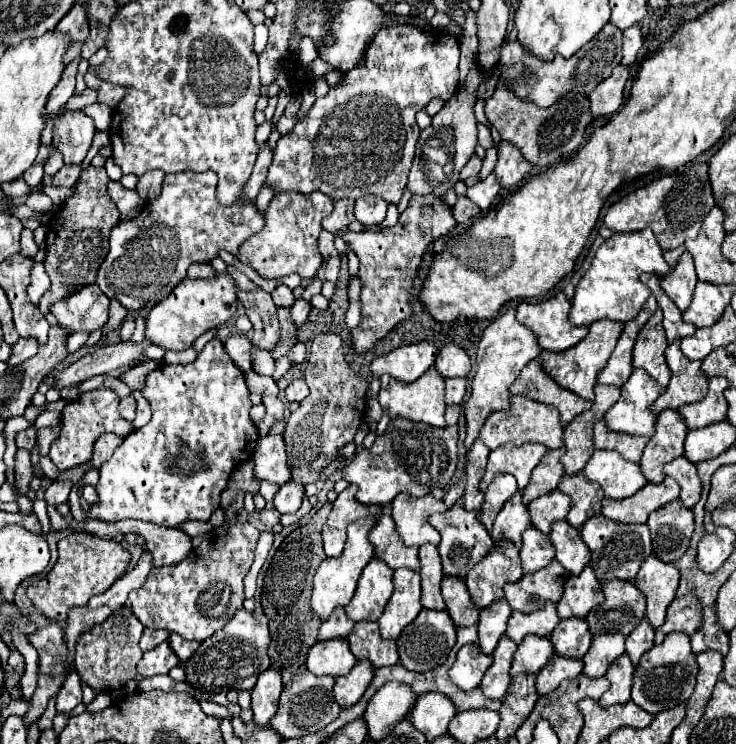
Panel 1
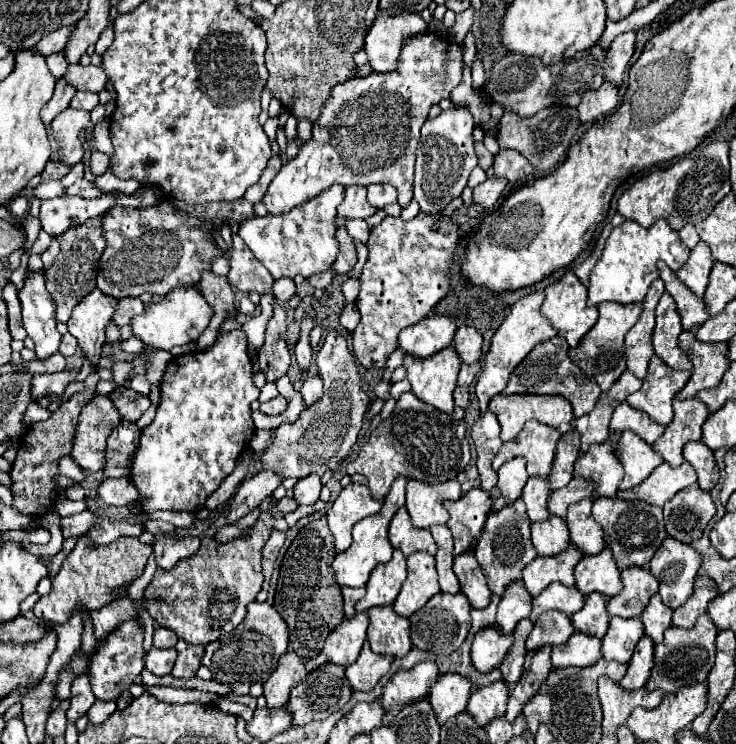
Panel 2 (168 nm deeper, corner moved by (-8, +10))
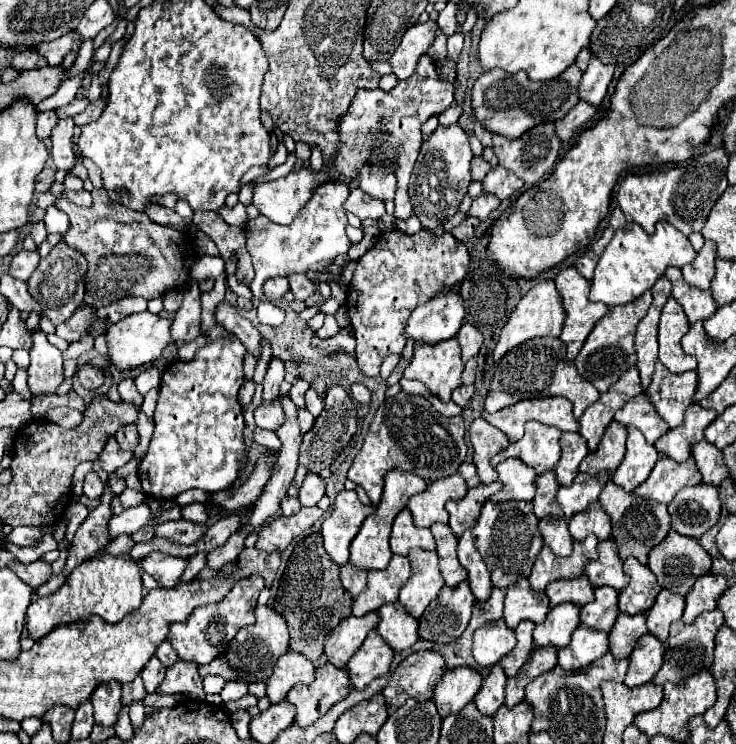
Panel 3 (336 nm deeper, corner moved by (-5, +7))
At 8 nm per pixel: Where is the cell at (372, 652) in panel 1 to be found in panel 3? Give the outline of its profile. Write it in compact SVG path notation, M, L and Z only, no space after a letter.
M385 603L377 609L379 613L379 625L377 625L377 633L385 639L385 643L395 651L405 651L411 645L415 645L415 641L419 639L417 635L417 619L411 617L401 603Z

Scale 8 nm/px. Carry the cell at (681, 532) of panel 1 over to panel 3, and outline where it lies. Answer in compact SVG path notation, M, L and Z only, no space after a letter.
M705 483L681 489L669 503L671 529L693 539L699 539L707 529L711 529L719 521L719 513L719 491Z

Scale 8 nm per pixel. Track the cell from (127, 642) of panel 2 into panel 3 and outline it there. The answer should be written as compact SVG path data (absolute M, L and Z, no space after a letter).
M101 683L91 695L91 703L95 709L95 723L111 727L121 709L121 683Z

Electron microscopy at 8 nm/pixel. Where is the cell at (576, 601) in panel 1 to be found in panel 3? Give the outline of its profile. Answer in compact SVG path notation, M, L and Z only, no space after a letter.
M613 539L599 543L597 559L585 563L583 577L587 577L593 587L609 585L615 591L621 591L627 587L629 579L623 573L623 561L617 555L617 545L613 543Z

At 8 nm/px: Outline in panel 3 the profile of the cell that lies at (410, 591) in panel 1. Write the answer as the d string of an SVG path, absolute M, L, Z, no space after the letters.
M411 549L409 551L411 577L399 591L399 601L413 617L419 617L425 607L439 595L439 589L445 585L437 565L435 551Z

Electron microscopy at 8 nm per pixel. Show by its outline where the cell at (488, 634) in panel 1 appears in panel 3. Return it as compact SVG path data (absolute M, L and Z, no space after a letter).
M519 579L507 587L503 621L509 629L515 629L519 621L541 623L549 611L549 599L543 593L531 589L527 579Z

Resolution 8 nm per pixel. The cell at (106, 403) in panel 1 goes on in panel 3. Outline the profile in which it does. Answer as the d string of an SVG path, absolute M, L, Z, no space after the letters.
M109 437L107 443L105 443L105 447L103 447L103 451L101 451L101 455L99 455L99 465L101 465L103 471L113 473L115 469L123 467L123 465L129 463L131 459L133 459L133 453L123 453L123 451L119 449L117 441L115 441L113 437Z

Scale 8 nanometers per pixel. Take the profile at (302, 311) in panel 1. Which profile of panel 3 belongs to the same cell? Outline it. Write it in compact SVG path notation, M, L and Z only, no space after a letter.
M301 377L293 381L291 391L289 391L289 397L291 397L291 401L293 401L297 407L305 407L305 391L307 391L309 387L311 387L309 381L305 381L305 379L301 379Z

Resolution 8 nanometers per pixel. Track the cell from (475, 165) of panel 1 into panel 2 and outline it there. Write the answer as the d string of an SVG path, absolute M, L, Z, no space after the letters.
M476 142L474 148L476 148L476 156L478 156L478 166L480 166L482 170L488 170L488 168L492 166L492 162L494 162L494 156L484 148L482 142Z

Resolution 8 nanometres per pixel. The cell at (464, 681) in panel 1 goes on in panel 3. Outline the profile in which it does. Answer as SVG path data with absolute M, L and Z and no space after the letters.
M503 621L485 623L475 631L473 657L481 667L493 667L503 655L513 651L513 647L515 633Z

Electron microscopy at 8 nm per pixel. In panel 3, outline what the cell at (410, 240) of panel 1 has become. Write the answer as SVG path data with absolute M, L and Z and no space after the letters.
M391 229L383 231L373 249L369 249L357 263L359 265L349 283L347 309L357 339L355 359L359 369L363 375L375 377L379 375L379 367L387 355L401 355L407 343L403 327L411 311L465 279L469 253L467 247L459 239L453 239L451 233L435 237L431 229L421 229L415 235Z

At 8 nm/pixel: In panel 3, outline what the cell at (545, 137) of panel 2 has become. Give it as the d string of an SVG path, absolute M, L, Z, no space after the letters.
M541 123L533 129L529 129L519 139L505 139L503 135L493 135L493 151L499 157L499 165L515 173L519 179L523 179L529 185L535 185L541 181L547 173L551 173L553 165L559 159L561 151L561 139L557 139L555 125L553 123Z

